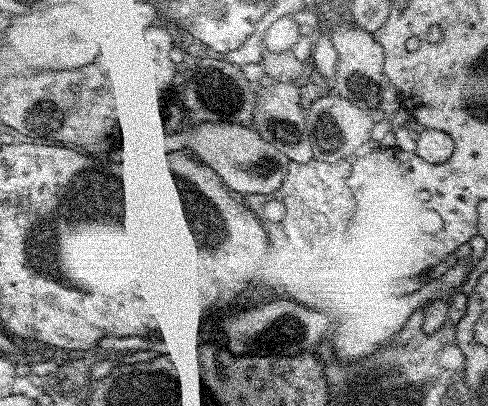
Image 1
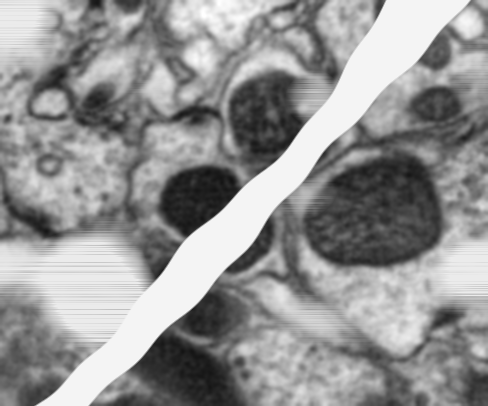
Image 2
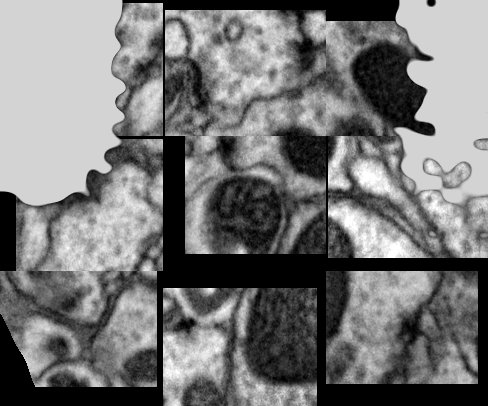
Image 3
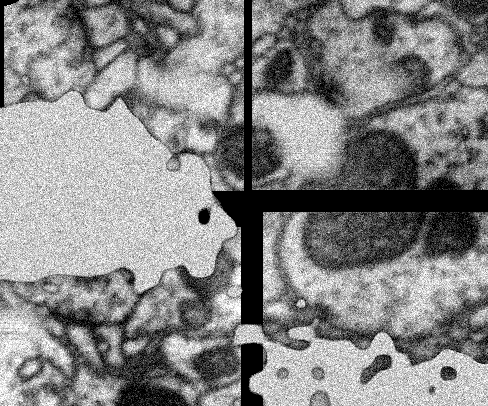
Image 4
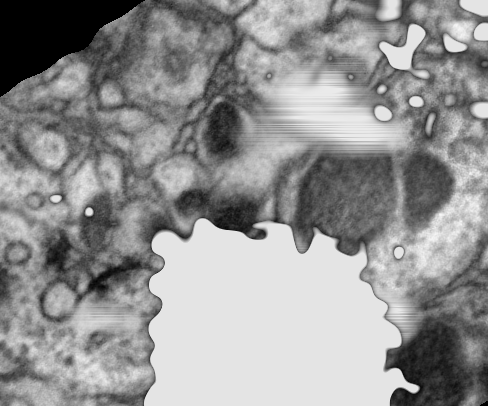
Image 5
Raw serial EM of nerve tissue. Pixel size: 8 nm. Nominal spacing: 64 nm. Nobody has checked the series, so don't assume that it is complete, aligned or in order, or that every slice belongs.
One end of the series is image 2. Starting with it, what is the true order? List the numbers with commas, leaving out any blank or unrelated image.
2, 3, 4, 5, 1

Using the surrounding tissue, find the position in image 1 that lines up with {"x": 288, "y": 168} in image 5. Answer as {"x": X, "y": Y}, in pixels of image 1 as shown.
{"x": 186, "y": 156}

